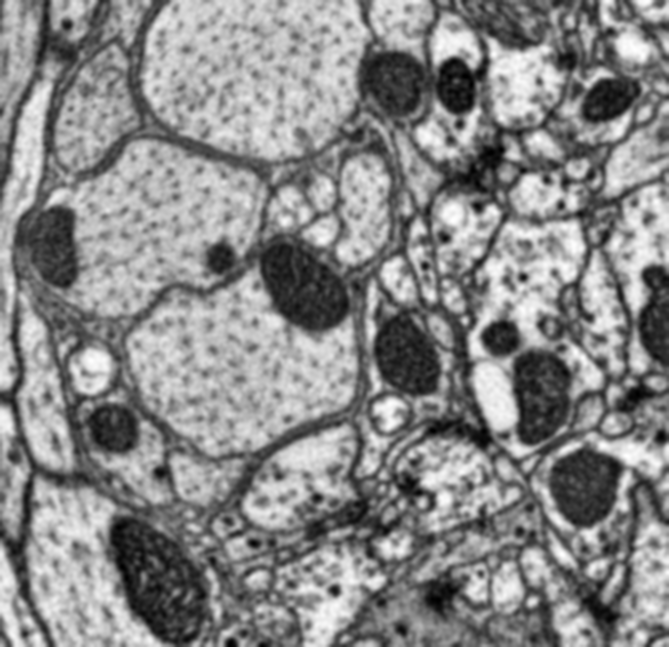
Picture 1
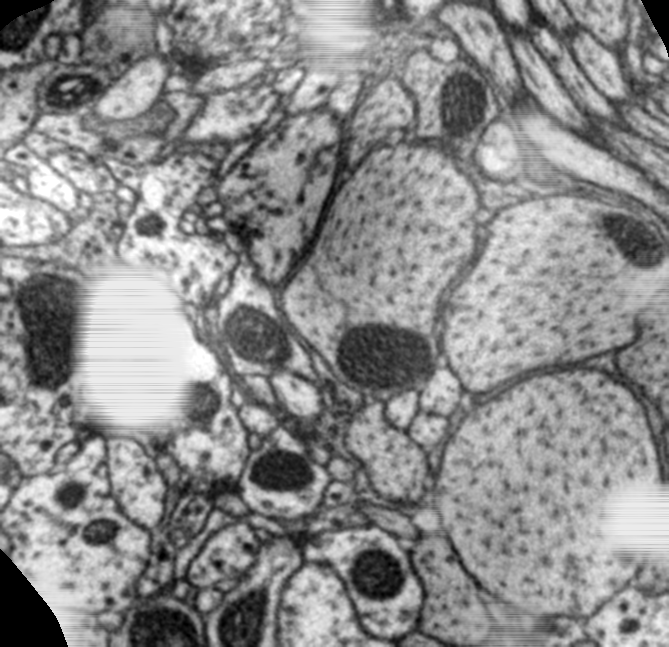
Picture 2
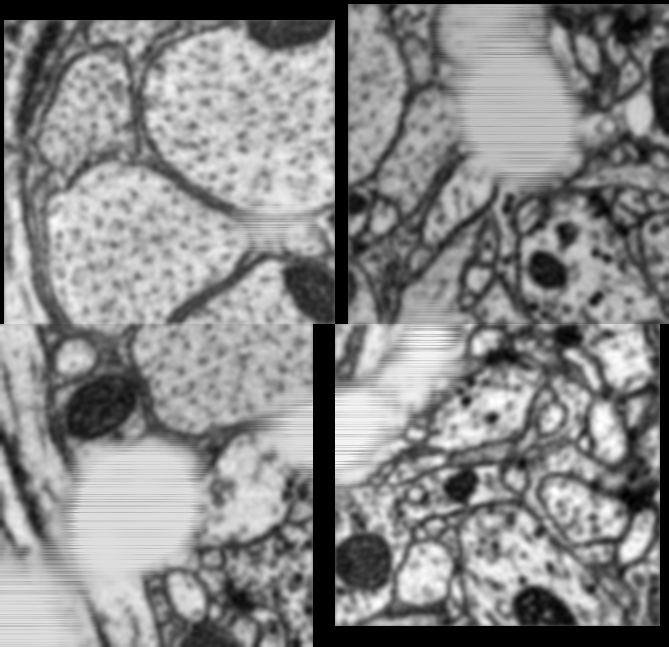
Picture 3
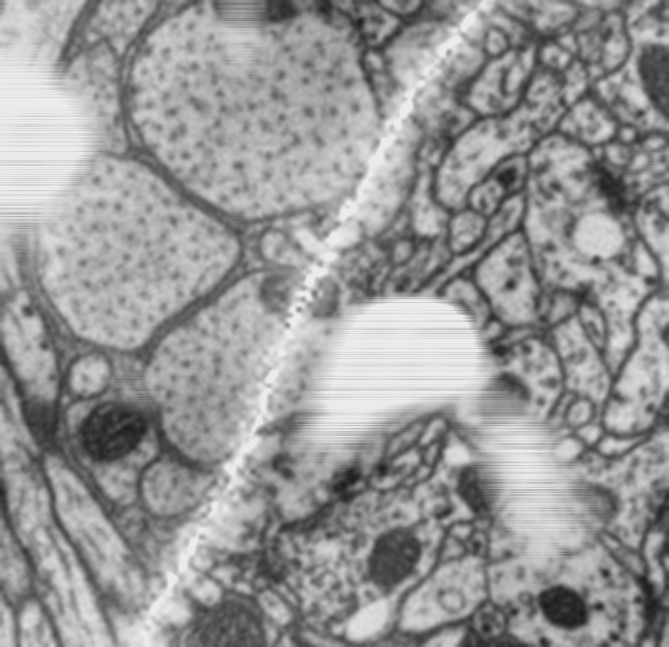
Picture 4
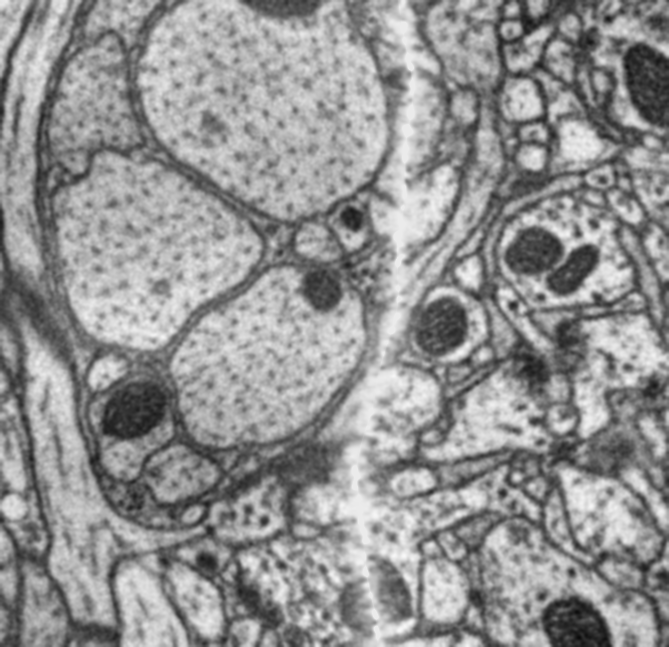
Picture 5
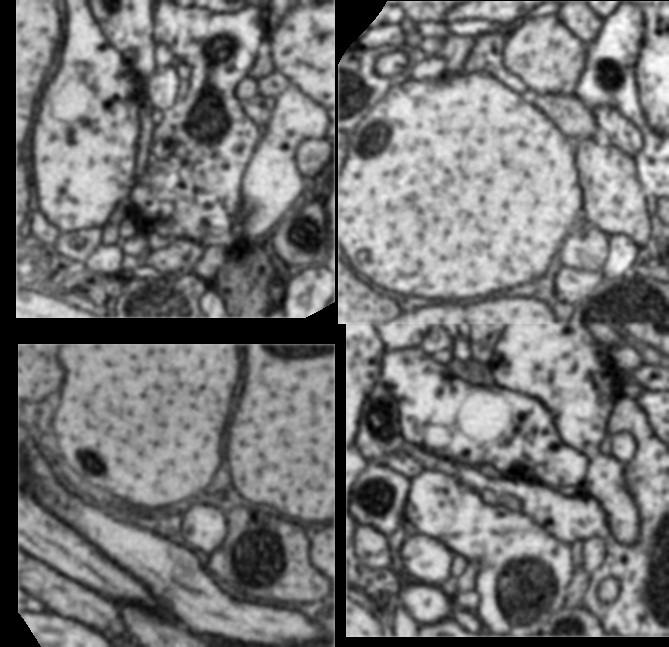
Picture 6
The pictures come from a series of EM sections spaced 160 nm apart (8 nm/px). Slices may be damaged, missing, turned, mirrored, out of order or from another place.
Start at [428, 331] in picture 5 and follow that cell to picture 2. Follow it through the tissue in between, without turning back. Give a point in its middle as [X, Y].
[257, 420]

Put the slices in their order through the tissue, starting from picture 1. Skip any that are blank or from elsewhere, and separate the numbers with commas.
1, 2, 6, 4, 3, 5

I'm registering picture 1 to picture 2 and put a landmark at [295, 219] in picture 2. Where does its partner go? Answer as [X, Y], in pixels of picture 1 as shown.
[308, 457]

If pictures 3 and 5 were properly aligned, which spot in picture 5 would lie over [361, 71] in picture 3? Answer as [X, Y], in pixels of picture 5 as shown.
[336, 72]

